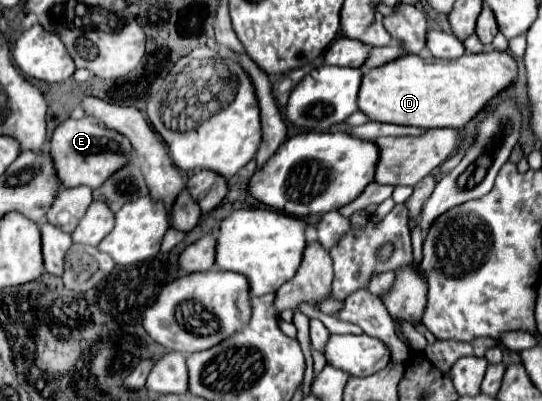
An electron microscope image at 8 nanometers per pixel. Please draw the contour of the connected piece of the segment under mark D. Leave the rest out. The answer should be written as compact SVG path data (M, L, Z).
M479 52L479 54L463 54L457 60L441 60L441 58L425 58L419 54L401 54L393 62L387 62L373 70L363 70L363 84L359 90L359 110L367 112L369 120L379 120L387 124L403 124L417 128L465 128L485 106L503 90L507 90L517 80L519 68L511 52Z

